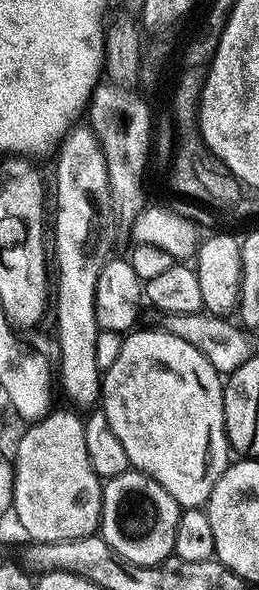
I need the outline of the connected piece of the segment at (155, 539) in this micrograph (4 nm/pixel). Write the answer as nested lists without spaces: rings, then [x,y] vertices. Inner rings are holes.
[[[129,470],[122,475],[122,487],[130,487],[136,489],[140,493],[140,497],[144,497],[144,505],[136,505],[140,507],[140,511],[148,511],[148,517],[152,513],[152,519],[148,519],[148,523],[144,523],[144,531],[140,533],[140,537],[134,539],[132,549],[138,549],[140,553],[132,553],[126,549],[126,541],[122,537],[118,537],[118,521],[114,523],[114,515],[118,515],[118,475],[102,483],[102,516],[100,524],[100,534],[104,541],[108,541],[108,545],[116,554],[128,560],[130,563],[141,563],[144,567],[152,567],[156,563],[162,563],[164,560],[171,558],[174,549],[174,538],[176,537],[176,525],[178,524],[178,516],[180,508],[172,496],[156,482],[155,479],[149,479],[143,471]]]

